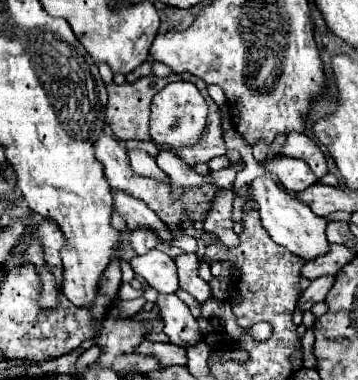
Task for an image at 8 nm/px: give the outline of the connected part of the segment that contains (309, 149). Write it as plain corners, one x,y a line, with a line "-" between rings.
292,131
292,133
286,137
286,143
282,145
282,151
280,151
280,153
286,155
286,157
296,157
296,159
306,161
318,179
328,173
324,153
322,153
322,151
318,149
318,145
316,145
310,137
306,137
304,133

